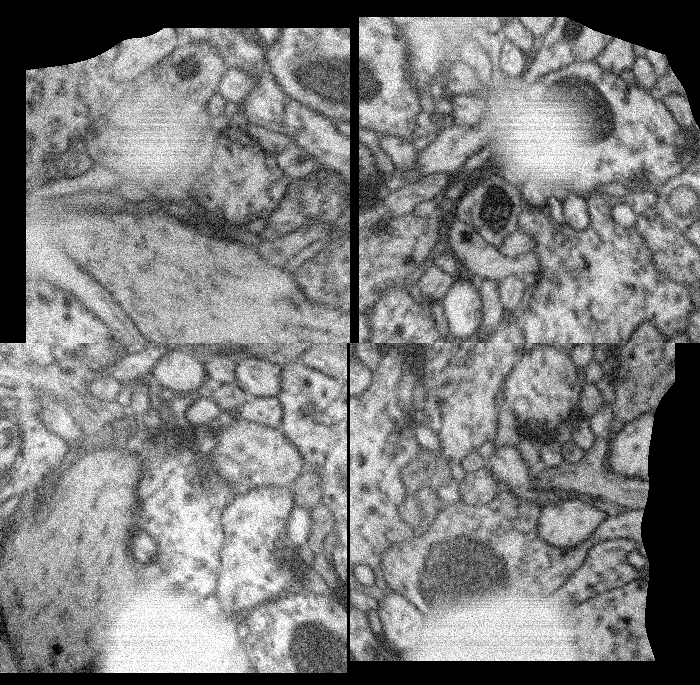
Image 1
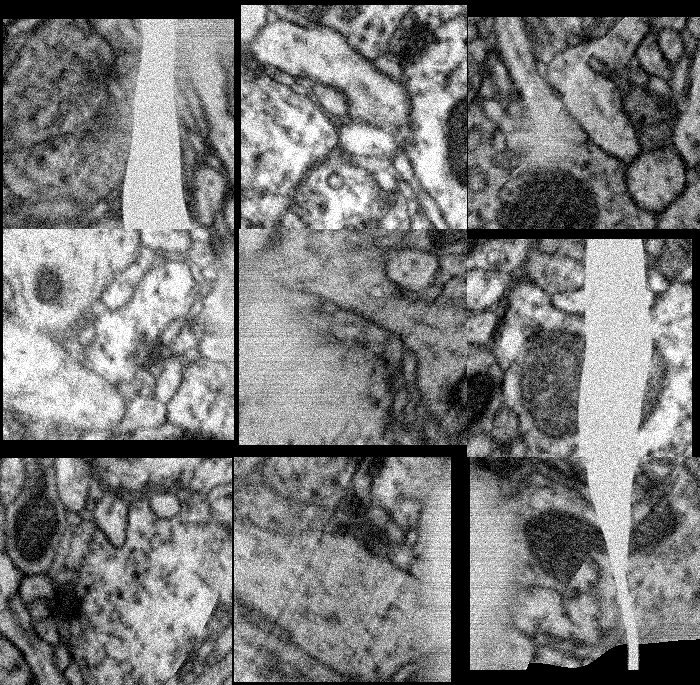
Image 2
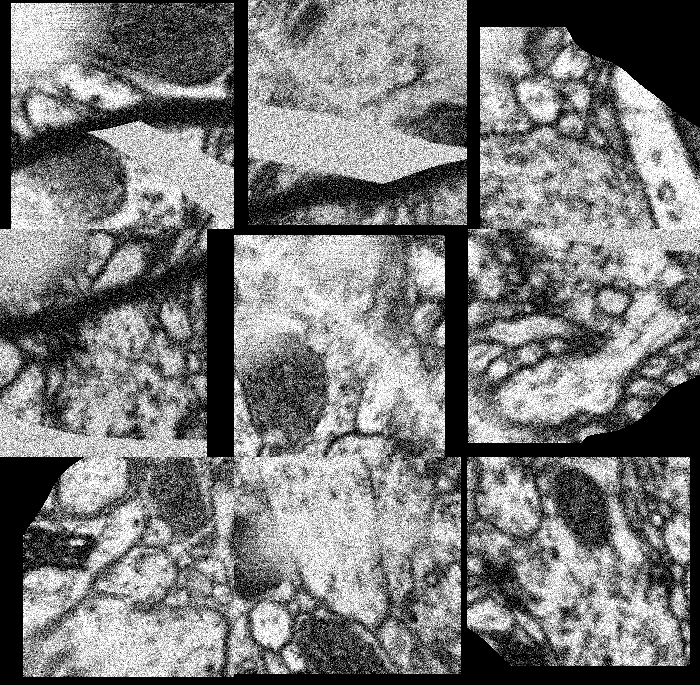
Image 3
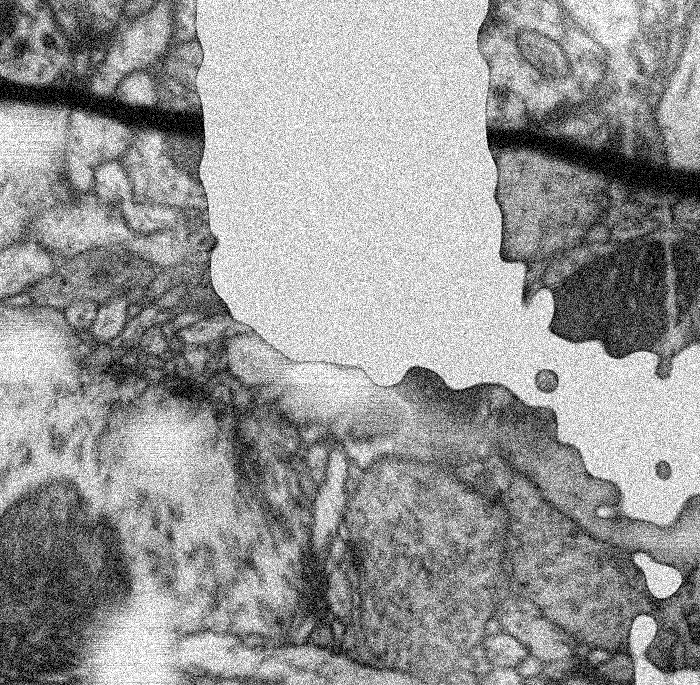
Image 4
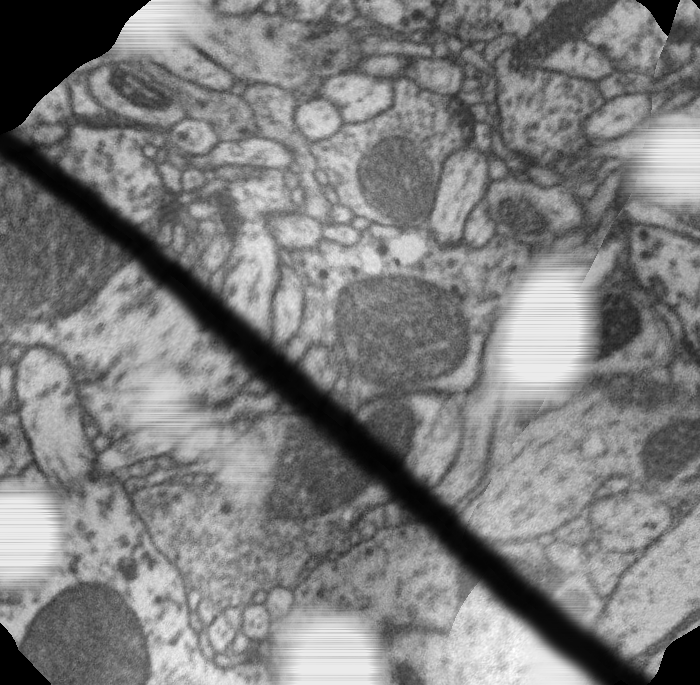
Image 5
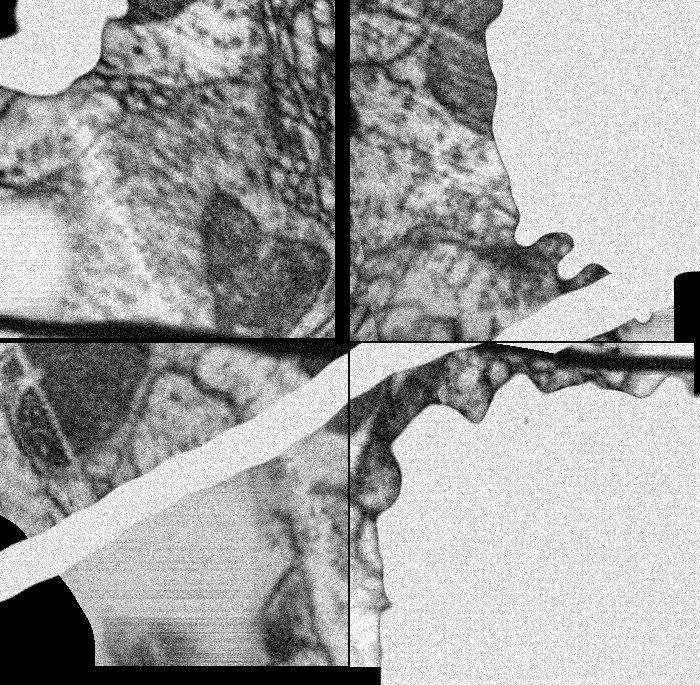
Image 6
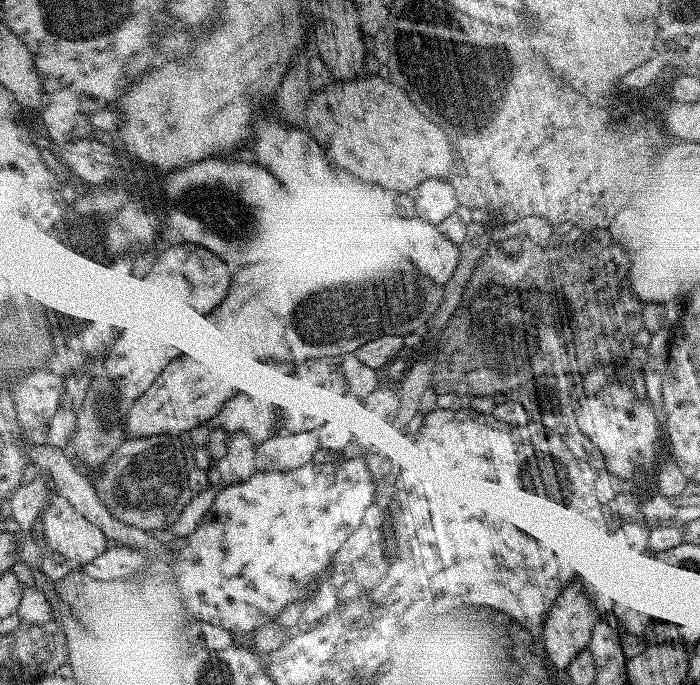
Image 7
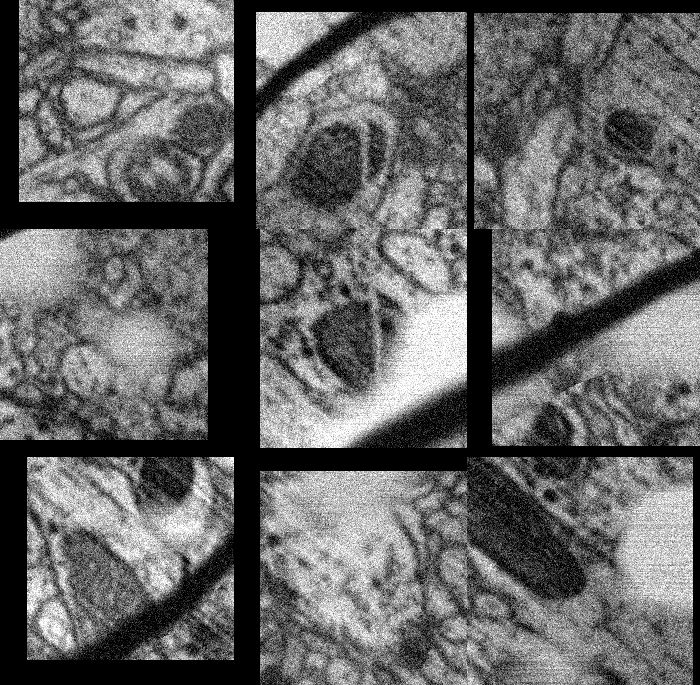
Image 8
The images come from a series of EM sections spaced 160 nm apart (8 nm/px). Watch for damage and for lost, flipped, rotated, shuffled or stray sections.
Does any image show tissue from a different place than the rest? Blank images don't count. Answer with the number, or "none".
none

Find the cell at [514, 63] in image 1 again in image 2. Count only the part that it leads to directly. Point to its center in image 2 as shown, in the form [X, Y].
[596, 103]

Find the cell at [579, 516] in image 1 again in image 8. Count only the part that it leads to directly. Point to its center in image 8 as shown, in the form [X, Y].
[85, 101]

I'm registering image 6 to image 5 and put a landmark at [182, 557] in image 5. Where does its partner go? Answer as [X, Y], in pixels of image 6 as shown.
[197, 102]

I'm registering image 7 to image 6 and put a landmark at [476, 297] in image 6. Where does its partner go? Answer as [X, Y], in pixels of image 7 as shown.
[296, 526]

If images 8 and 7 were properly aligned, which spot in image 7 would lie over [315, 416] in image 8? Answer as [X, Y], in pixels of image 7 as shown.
[180, 48]

